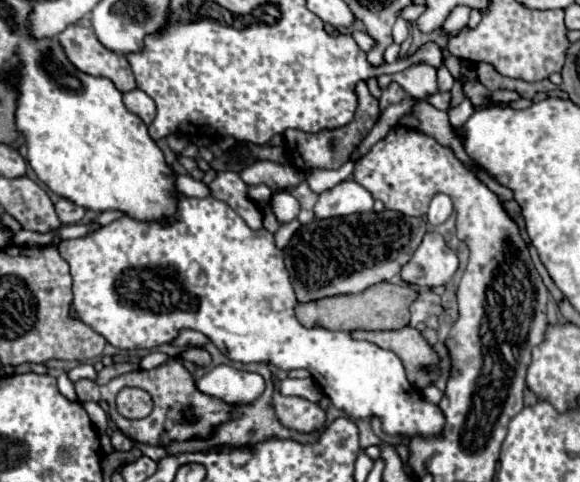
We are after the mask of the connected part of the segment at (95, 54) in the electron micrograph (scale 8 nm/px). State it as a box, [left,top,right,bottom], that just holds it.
[59,25,135,93]

